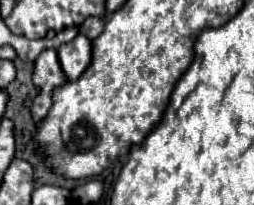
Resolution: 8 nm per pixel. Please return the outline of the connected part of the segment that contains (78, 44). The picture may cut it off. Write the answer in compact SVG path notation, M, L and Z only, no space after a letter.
M78 34L72 42L62 44L58 48L58 60L68 80L78 80L82 72L90 66L90 58L92 58L92 42L82 34Z

